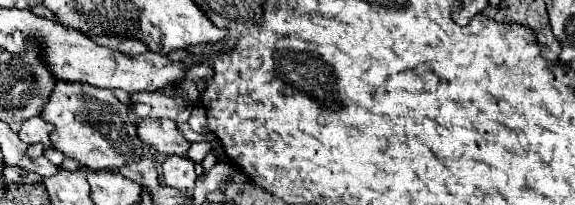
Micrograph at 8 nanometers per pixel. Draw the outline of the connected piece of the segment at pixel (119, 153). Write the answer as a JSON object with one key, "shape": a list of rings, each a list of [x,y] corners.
{"shape":[[[58,81],[42,119],[54,125],[50,131],[50,141],[64,155],[78,159],[84,167],[108,169],[132,163],[142,157],[142,141],[136,133],[136,117],[120,103],[110,89],[86,87],[82,83]]]}

